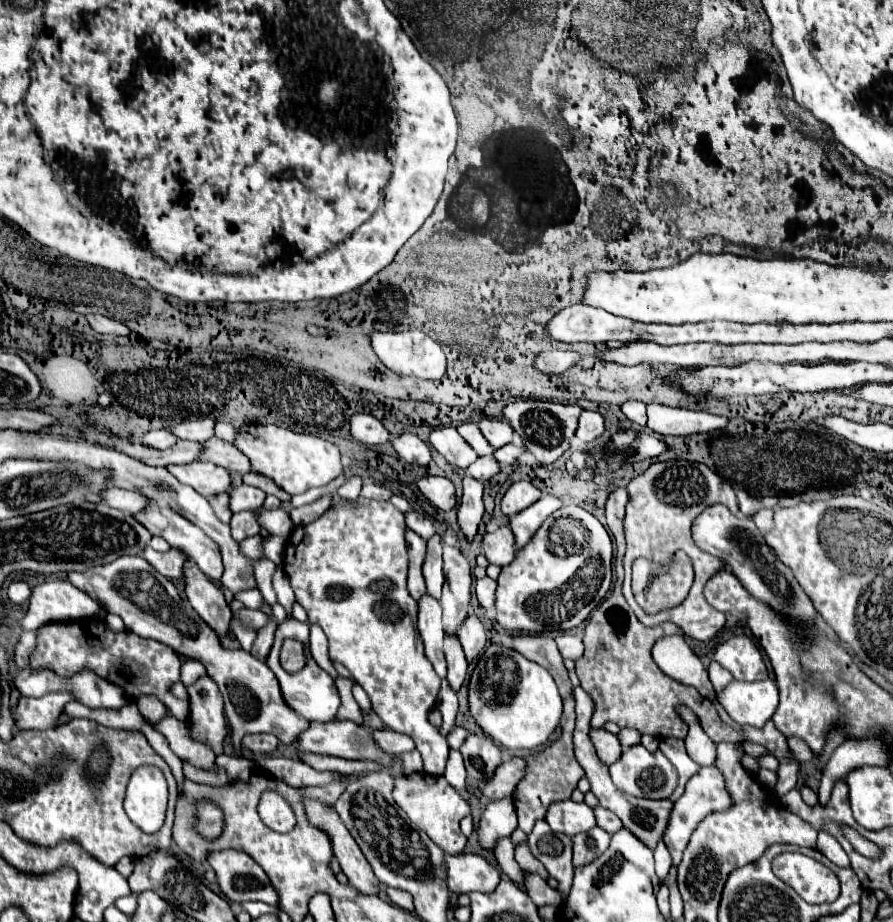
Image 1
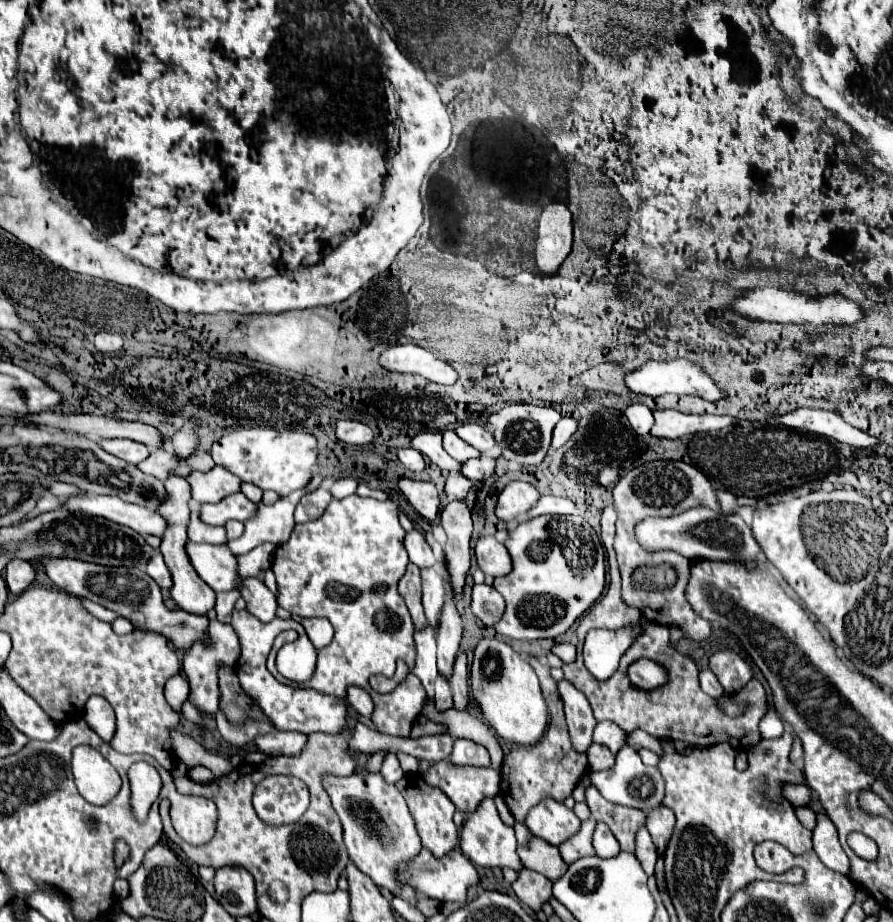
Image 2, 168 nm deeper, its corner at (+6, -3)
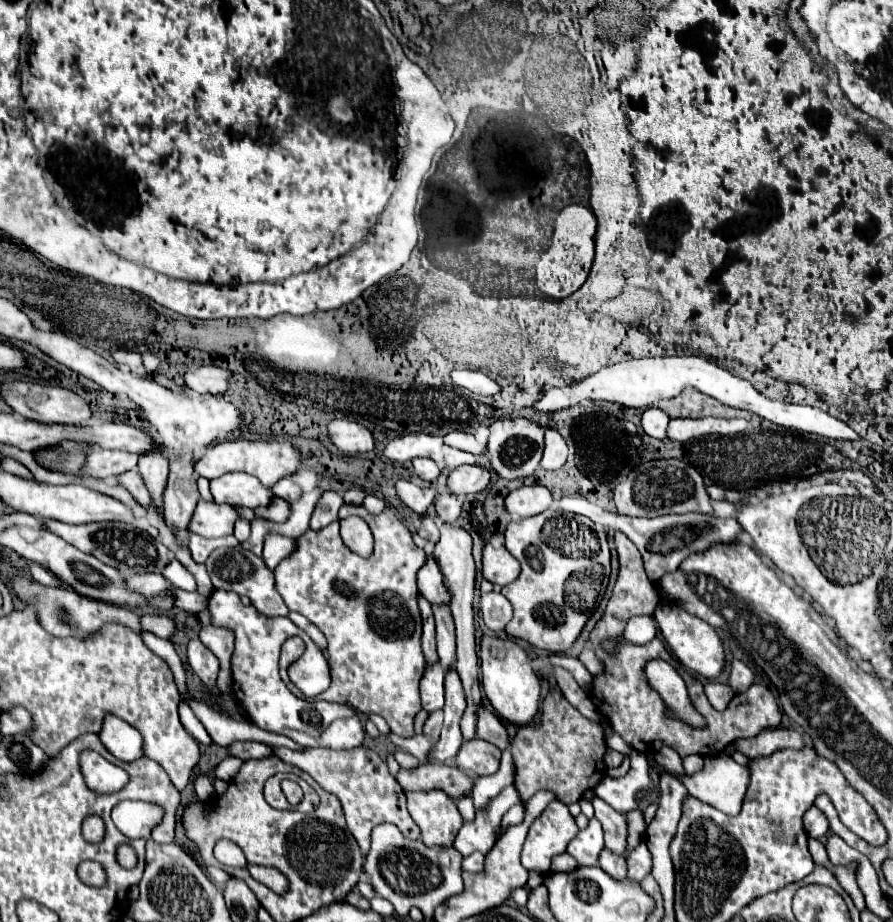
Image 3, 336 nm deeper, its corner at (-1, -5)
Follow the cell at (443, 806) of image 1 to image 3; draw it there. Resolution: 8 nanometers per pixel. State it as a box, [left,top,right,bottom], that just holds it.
[407,790,463,846]

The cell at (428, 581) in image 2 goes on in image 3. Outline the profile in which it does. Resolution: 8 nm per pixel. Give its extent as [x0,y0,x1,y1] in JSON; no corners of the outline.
[433,606,455,670]

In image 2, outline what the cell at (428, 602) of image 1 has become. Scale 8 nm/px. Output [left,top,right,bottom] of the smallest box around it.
[412,628,438,698]

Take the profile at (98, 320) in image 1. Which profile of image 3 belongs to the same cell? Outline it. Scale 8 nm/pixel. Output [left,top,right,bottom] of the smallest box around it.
[111,348,147,378]

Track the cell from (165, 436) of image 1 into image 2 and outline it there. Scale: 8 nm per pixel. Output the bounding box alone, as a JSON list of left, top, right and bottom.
[100,440,148,464]

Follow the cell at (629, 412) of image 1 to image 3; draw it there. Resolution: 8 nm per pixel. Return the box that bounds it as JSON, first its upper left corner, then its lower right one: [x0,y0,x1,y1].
[641,408,669,440]

